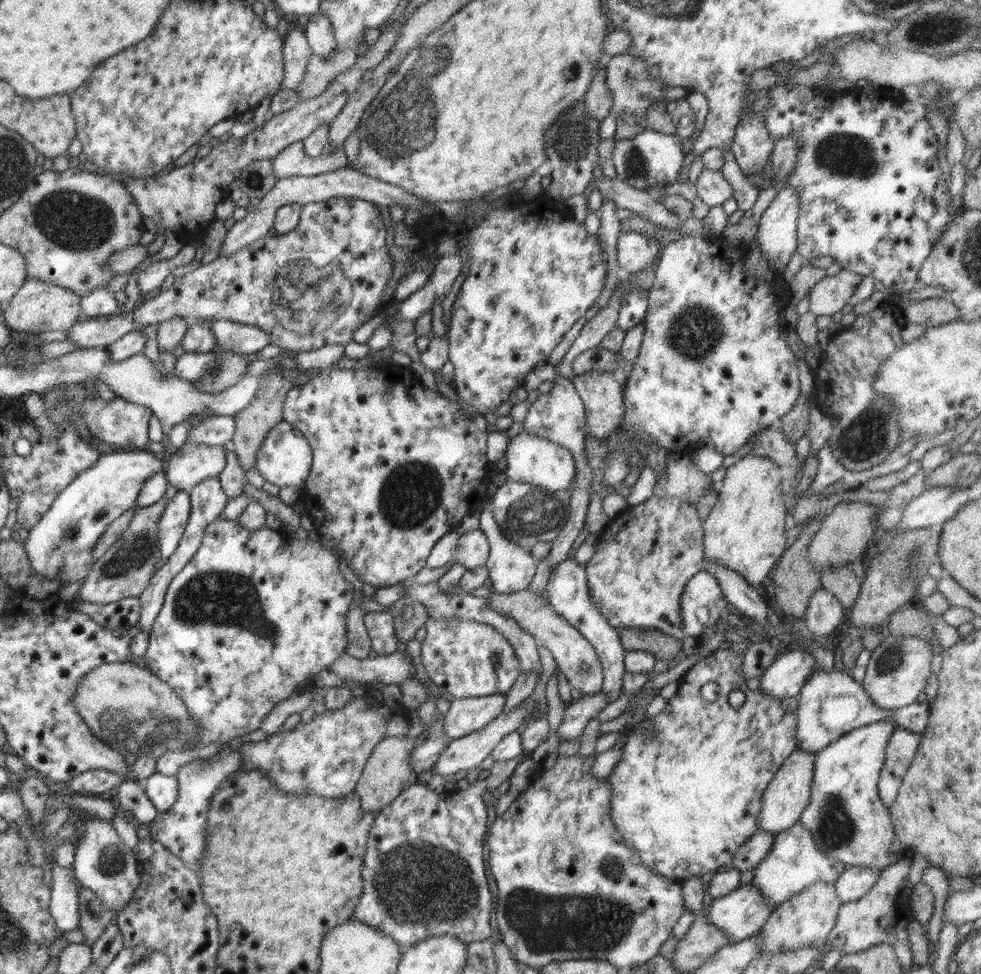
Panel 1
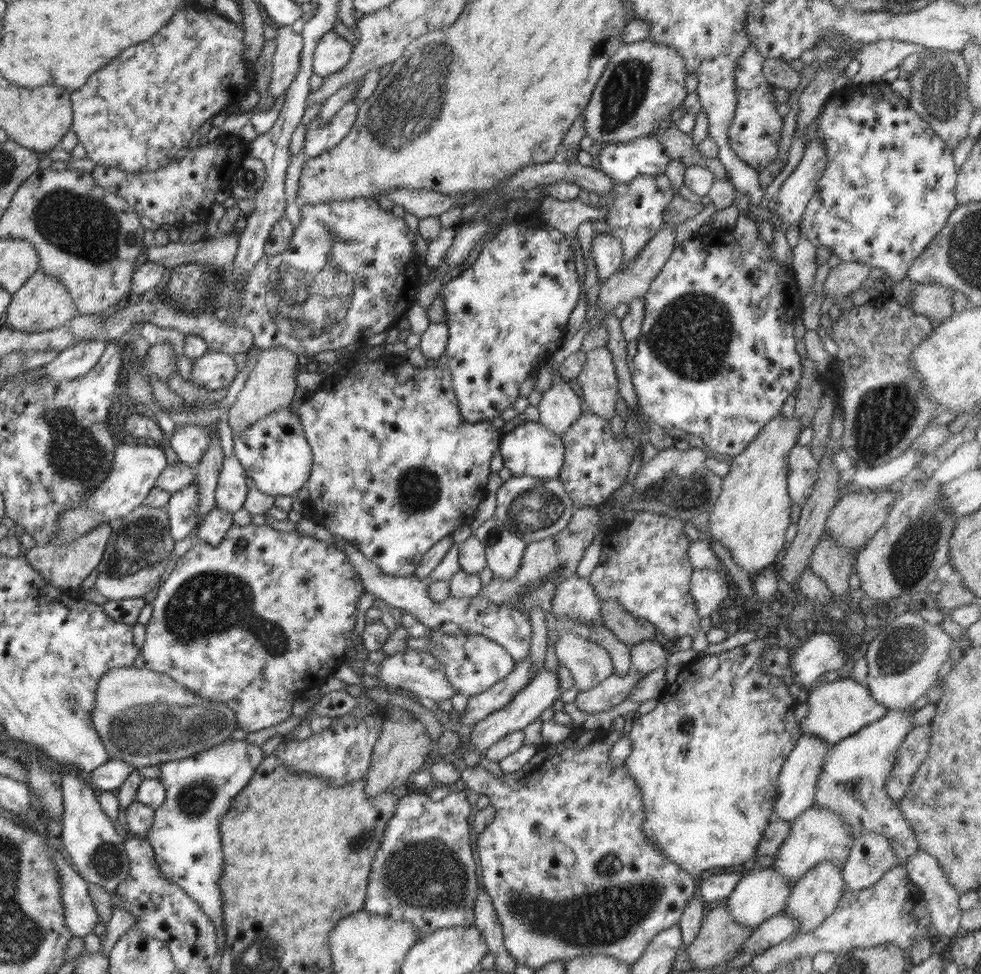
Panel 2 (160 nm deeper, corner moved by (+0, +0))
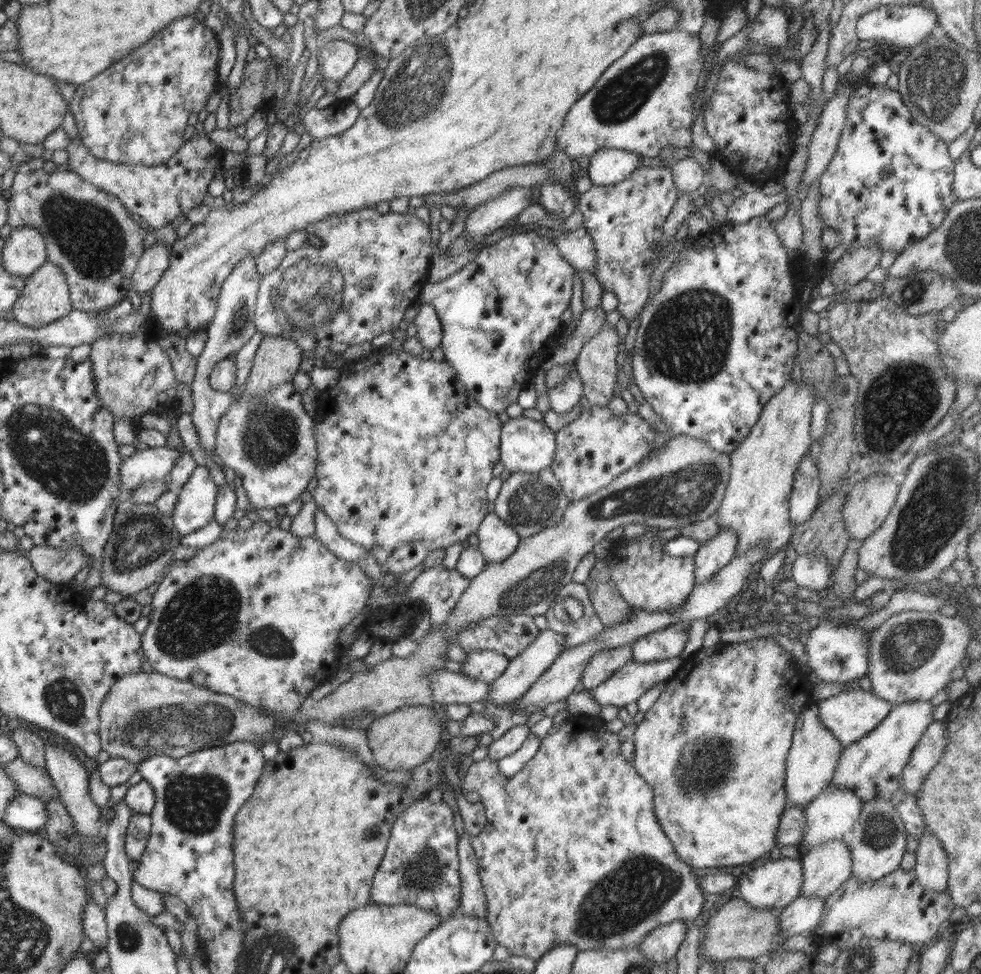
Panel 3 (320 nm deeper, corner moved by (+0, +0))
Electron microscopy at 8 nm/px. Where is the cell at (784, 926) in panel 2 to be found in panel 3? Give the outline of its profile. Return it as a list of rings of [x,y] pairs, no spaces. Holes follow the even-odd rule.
[[[799,895],[779,913],[778,930],[785,938],[794,934],[808,934],[820,923],[824,907],[825,900],[822,898]]]

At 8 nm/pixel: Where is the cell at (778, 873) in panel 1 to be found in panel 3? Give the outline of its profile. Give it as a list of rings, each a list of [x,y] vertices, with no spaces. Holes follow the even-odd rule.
[[[828,785],[810,804],[803,806],[806,826],[801,844],[798,844],[800,852],[804,854],[809,848],[834,839],[841,840],[848,847],[850,832],[860,816],[862,805],[863,802],[852,789],[839,789]]]

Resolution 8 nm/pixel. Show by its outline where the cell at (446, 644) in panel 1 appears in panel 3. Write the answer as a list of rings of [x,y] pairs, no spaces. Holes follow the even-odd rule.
[[[494,651],[468,653],[464,662],[460,662],[460,672],[491,685],[506,670],[509,661],[506,656]]]

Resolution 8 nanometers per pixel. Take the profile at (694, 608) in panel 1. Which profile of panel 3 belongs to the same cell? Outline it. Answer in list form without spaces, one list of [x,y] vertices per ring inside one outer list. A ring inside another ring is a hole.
[[[722,528],[712,538],[700,543],[700,548],[693,556],[695,584],[705,583],[721,568],[724,568],[724,565],[728,564],[735,555],[737,546],[736,533]]]

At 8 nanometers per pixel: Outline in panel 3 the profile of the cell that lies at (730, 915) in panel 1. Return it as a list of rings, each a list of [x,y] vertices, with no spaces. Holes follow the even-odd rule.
[[[781,857],[743,875],[735,890],[739,898],[754,908],[779,914],[792,899],[800,895],[802,876],[802,864],[799,861]]]

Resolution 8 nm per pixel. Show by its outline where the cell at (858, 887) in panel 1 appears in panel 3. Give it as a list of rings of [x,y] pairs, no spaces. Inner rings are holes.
[[[876,797],[864,803],[848,840],[852,876],[860,882],[876,881],[900,869],[902,857],[906,853],[906,837],[905,824],[890,801]]]

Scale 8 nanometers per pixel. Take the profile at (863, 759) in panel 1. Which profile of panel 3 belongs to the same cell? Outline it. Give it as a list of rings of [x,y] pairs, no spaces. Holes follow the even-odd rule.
[[[910,700],[895,705],[889,715],[876,728],[872,728],[870,734],[844,748],[829,784],[834,788],[852,789],[863,804],[876,797],[890,801],[905,824],[907,836],[916,838],[920,838],[925,831],[925,820],[916,796],[909,795],[901,787],[900,779],[912,750],[935,720],[933,709],[929,701]]]

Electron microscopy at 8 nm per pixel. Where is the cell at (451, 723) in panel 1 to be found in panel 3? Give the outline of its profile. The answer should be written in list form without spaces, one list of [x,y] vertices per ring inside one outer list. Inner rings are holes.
[[[548,628],[540,630],[538,636],[526,647],[526,650],[514,659],[510,659],[506,670],[492,682],[483,703],[503,705],[518,701],[526,694],[532,684],[550,668],[550,665],[561,654],[562,648],[565,647],[563,634],[558,634],[555,630]]]

